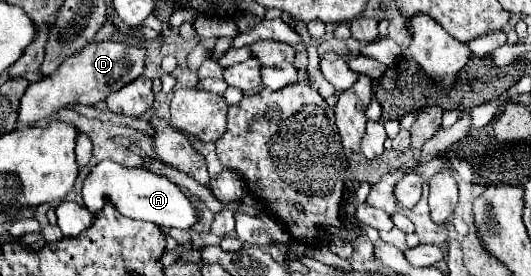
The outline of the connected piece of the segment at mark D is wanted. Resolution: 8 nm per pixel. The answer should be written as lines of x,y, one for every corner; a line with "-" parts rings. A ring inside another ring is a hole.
119,41
89,43
83,49
79,49
75,55
67,57
53,75
43,77
37,83
27,87
25,95
21,97
19,123
31,125
37,119
49,117
57,113
59,109
71,103
77,103
77,101
85,105
95,105
103,101
109,93
119,91
123,85
141,77
143,67
145,67
145,47
143,45
127,45

